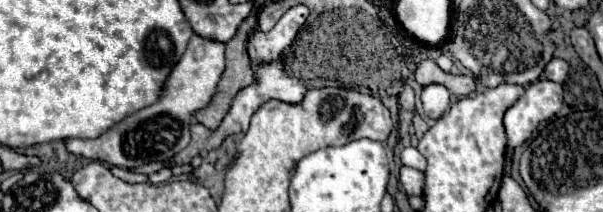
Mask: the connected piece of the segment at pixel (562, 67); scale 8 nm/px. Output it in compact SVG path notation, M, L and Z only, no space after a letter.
M554 57L554 59L548 63L548 67L544 69L546 79L556 81L556 83L562 83L562 81L566 79L566 73L568 73L568 63L566 63L564 59L556 59L556 57Z

